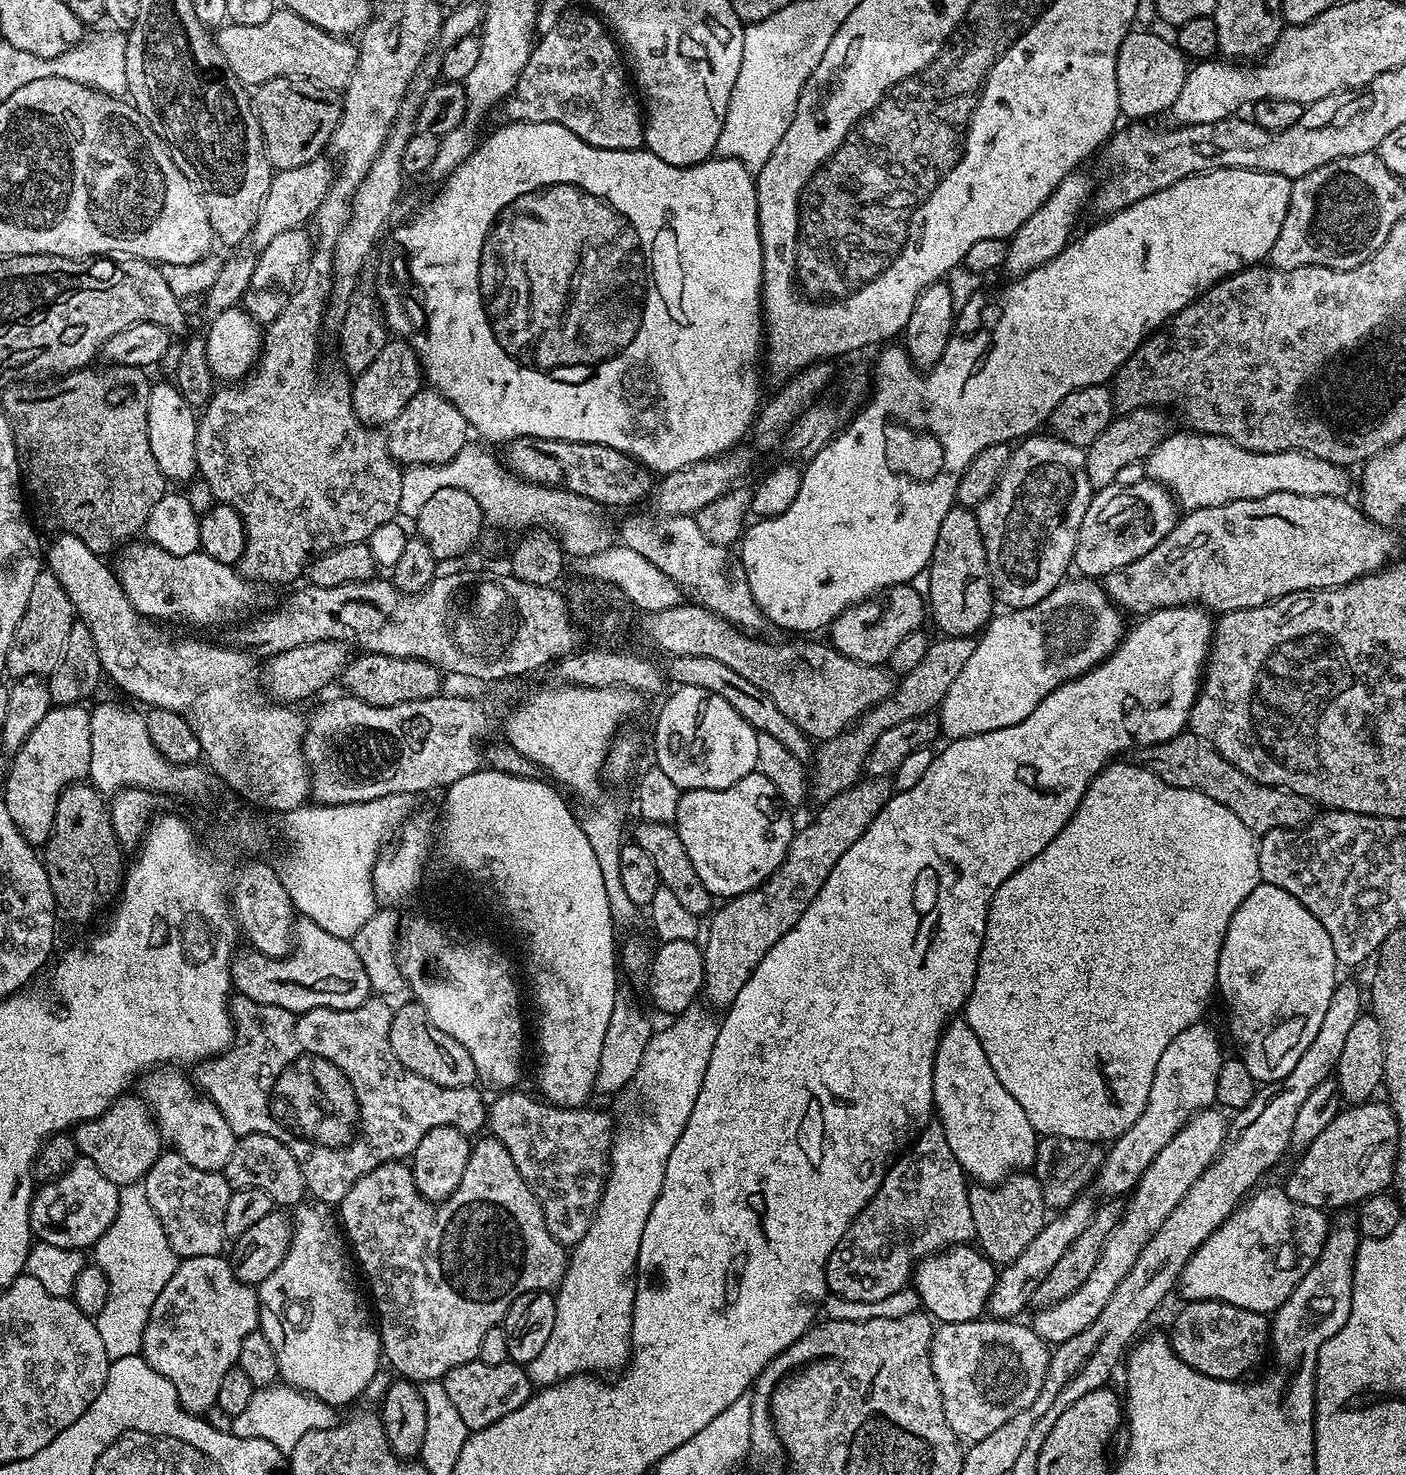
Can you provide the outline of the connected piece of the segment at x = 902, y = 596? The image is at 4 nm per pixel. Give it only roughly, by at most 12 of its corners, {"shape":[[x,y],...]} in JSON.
{"shape":[[899,584],[829,625],[836,651],[889,661],[923,627],[923,593]]}

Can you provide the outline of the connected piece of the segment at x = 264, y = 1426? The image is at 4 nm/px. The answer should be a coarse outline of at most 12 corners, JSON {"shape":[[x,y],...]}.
{"shape":[[277,1382],[233,1416],[238,1438],[291,1454],[302,1434],[333,1428],[333,1405]]}

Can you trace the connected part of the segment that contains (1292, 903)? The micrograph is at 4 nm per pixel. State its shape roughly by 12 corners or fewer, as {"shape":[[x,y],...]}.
{"shape":[[1262,882],[1216,987],[1261,1085],[1294,1070],[1338,983],[1326,926]]}

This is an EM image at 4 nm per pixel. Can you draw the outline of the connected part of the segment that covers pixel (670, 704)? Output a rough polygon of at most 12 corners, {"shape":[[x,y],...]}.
{"shape":[[680,686],[654,764],[681,790],[757,771],[758,732],[725,698]]}

